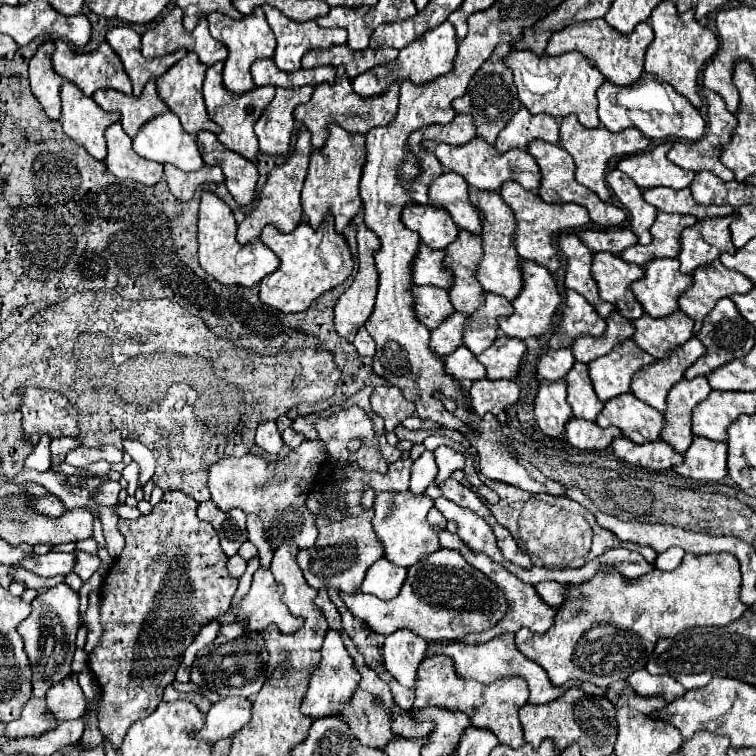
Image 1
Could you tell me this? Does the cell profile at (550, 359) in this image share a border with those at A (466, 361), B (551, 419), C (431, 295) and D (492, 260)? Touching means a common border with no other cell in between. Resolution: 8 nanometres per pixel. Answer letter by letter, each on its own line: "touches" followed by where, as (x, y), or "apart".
A: apart
B: touches (551, 379)
C: apart
D: apart

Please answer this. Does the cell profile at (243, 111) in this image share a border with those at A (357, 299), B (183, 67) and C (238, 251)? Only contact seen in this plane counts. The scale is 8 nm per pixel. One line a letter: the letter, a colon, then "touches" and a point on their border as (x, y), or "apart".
A: apart
B: touches (204, 104)
C: apart

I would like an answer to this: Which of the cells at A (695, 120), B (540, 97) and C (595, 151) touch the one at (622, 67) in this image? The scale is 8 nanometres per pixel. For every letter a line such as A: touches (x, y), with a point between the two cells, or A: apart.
A: touches (621, 85)
B: touches (583, 56)
C: apart

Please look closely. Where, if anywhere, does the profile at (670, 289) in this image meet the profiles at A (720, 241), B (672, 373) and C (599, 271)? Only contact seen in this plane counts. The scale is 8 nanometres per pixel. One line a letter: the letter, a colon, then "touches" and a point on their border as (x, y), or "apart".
A: touches (681, 270)
B: apart
C: touches (634, 294)

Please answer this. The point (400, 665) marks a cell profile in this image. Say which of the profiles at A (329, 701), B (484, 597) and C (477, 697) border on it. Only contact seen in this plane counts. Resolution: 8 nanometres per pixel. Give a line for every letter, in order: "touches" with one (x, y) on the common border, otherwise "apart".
A: apart
B: touches (409, 632)
C: touches (417, 672)

